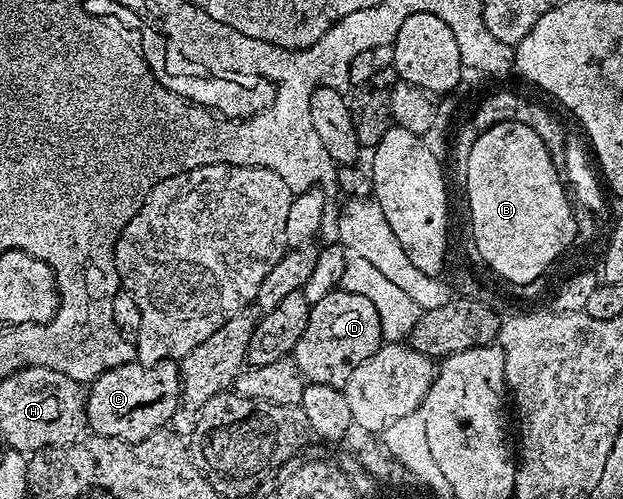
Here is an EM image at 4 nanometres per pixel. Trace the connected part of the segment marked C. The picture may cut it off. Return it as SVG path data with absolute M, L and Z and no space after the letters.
M133 362L103 372L91 381L84 401L89 429L97 436L118 438L136 444L163 429L172 413L181 411L180 365L165 362L155 366Z

